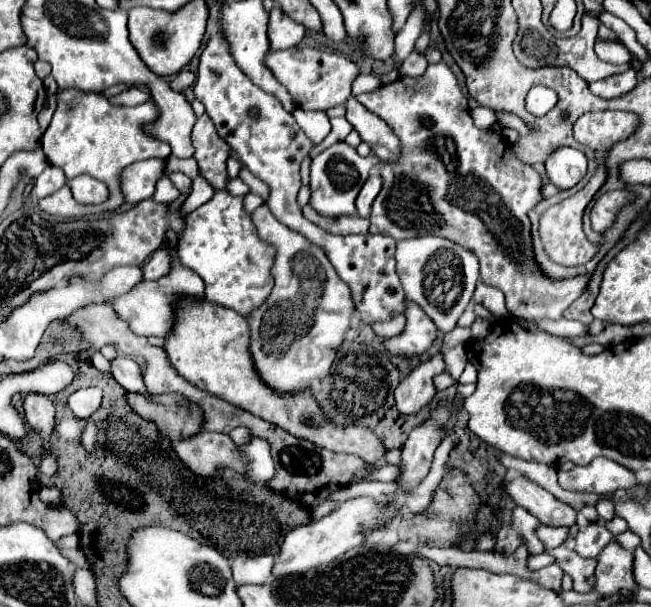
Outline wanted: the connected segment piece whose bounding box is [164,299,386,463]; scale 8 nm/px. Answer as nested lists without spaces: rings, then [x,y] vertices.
[[[204,299],[204,305],[192,305],[180,313],[180,325],[176,325],[176,333],[166,337],[164,351],[174,365],[174,369],[198,389],[204,389],[248,413],[256,413],[274,425],[280,425],[284,431],[298,439],[306,439],[318,447],[324,447],[334,453],[352,453],[362,457],[368,463],[376,463],[384,459],[386,447],[372,433],[370,427],[338,427],[322,413],[318,401],[314,399],[310,389],[302,389],[298,393],[278,393],[268,387],[258,371],[254,369],[252,353],[250,353],[250,329],[248,319],[232,309],[224,309],[220,305],[212,305]]]

